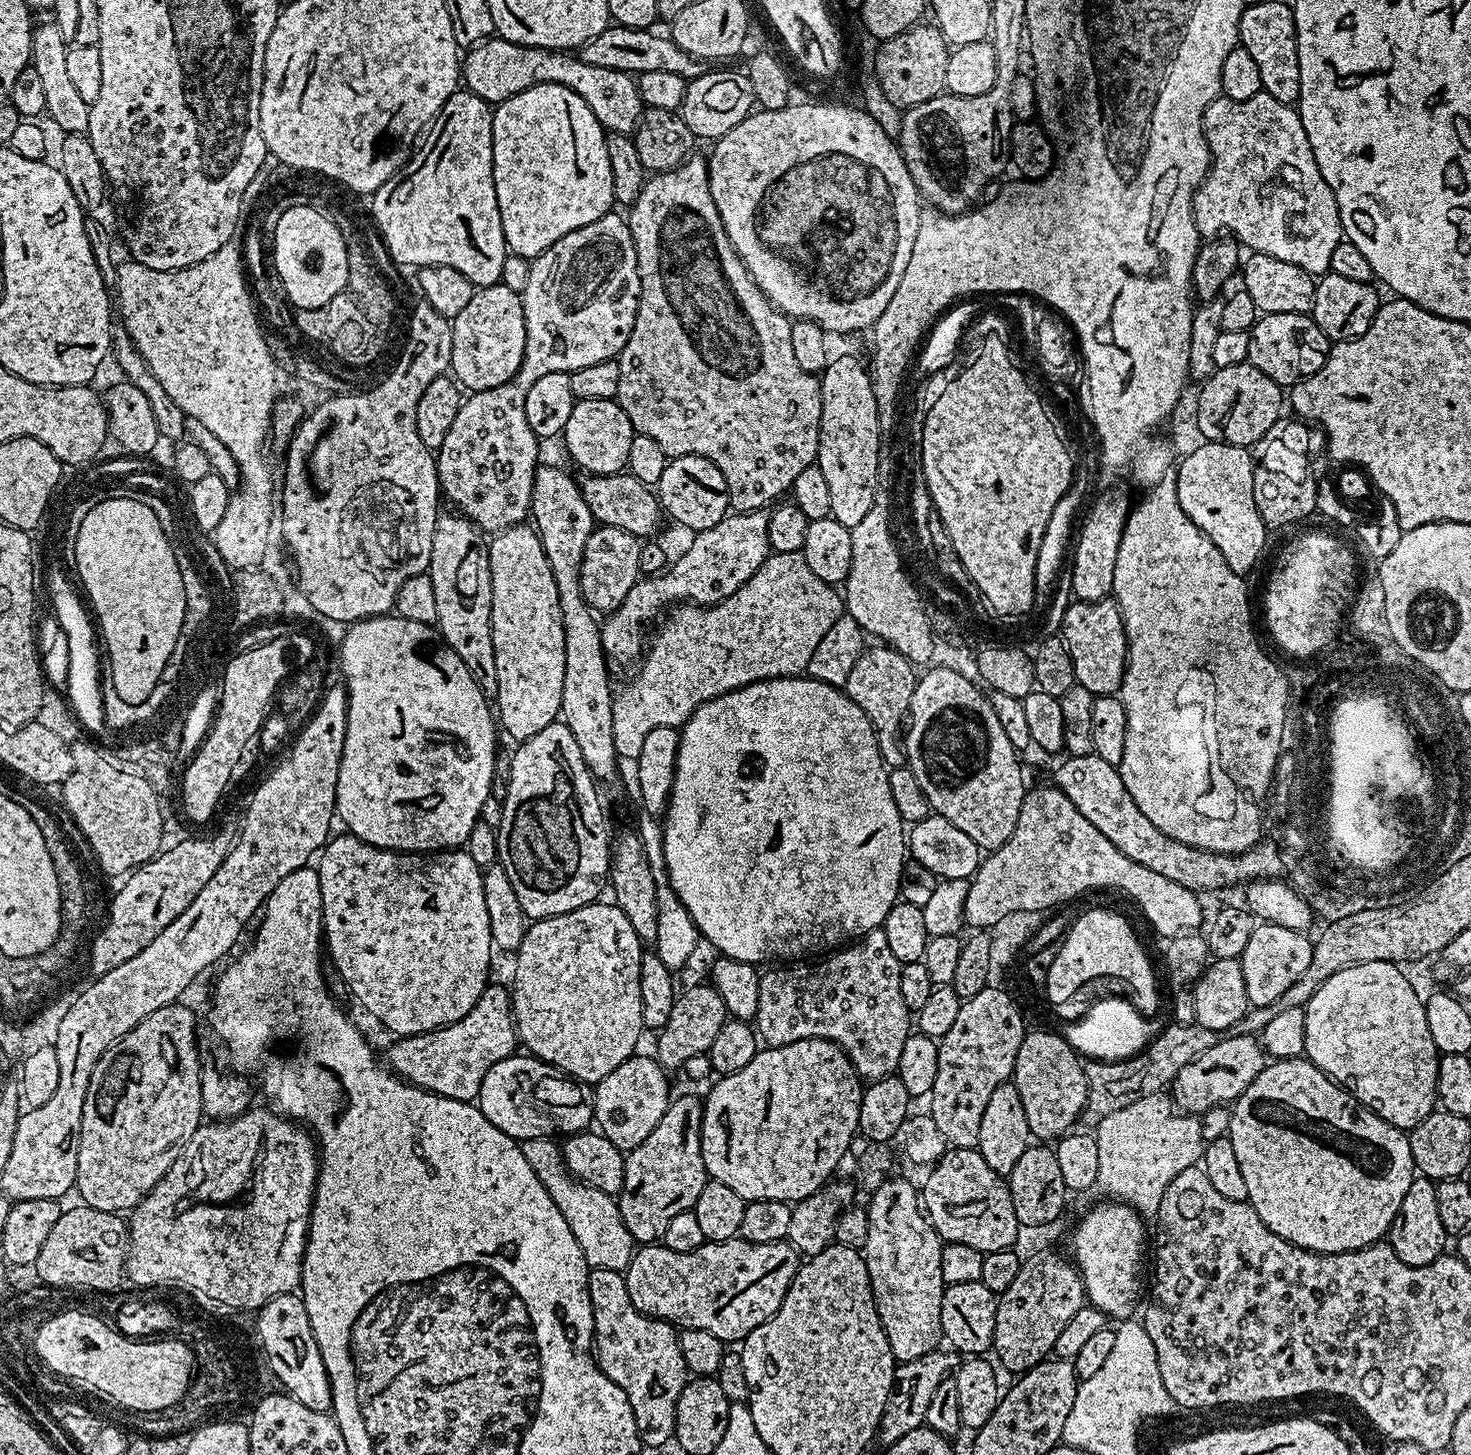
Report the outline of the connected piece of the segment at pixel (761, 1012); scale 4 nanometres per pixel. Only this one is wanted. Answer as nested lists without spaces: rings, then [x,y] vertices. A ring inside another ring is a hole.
[[[883,927],[870,930],[849,943],[843,951],[833,951],[824,959],[828,958],[813,972],[808,968],[796,968],[800,966],[772,966],[759,973],[758,1008],[754,1017],[759,1039],[770,1048],[810,1038],[829,1040],[839,1044],[840,1049],[848,1055],[861,1081],[871,1082],[893,1075],[902,1058],[902,1046],[906,1046],[906,1038],[910,1035],[910,1013],[906,1002],[902,1002],[902,990],[898,990],[900,963],[886,942]]]

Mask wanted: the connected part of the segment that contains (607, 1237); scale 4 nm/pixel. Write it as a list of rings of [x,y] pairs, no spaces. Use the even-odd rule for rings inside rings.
[[[552,1138],[523,1141],[522,1147],[526,1154],[526,1162],[530,1162],[530,1170],[538,1174],[550,1198],[554,1198],[554,1206],[562,1210],[562,1218],[566,1218],[574,1238],[578,1238],[578,1246],[582,1246],[582,1254],[589,1269],[601,1268],[623,1273],[632,1260],[634,1241],[625,1223],[622,1222],[617,1201],[602,1190],[577,1180],[565,1166],[561,1145],[555,1144],[556,1142]]]

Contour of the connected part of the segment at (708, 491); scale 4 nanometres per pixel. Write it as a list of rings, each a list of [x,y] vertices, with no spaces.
[[[674,456],[669,459],[666,470],[658,485],[658,497],[663,511],[673,516],[684,528],[692,528],[693,533],[718,526],[722,518],[729,515],[728,487],[722,470],[701,456]]]

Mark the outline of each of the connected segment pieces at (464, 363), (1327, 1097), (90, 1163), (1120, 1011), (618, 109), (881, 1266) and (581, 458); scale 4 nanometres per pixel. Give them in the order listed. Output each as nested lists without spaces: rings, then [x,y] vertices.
[[[491,284],[473,291],[470,303],[451,321],[453,354],[450,372],[469,393],[490,390],[510,382],[522,366],[522,354],[526,350],[526,322],[524,321],[524,302],[521,293],[510,290],[505,284]]]
[[[1291,1056],[1285,1060],[1273,1059],[1265,1063],[1264,1069],[1246,1086],[1243,1094],[1231,1105],[1230,1126],[1228,1127],[1228,1141],[1234,1146],[1234,1154],[1246,1181],[1247,1203],[1252,1205],[1258,1218],[1274,1234],[1283,1240],[1297,1244],[1299,1248],[1308,1248],[1312,1252],[1349,1252],[1365,1248],[1367,1244],[1383,1241],[1388,1235],[1388,1228],[1398,1214],[1398,1206],[1402,1206],[1402,1198],[1406,1198],[1406,1190],[1410,1190],[1410,1182],[1414,1178],[1414,1165],[1410,1154],[1408,1132],[1396,1128],[1390,1122],[1378,1118],[1378,1114],[1371,1112],[1365,1104],[1355,1100],[1351,1092],[1340,1087],[1335,1080],[1330,1079],[1318,1066],[1311,1064],[1304,1056]]]
[[[184,1002],[154,1010],[130,1034],[98,1058],[90,1074],[86,1102],[82,1106],[82,1126],[78,1146],[78,1174],[75,1191],[94,1210],[127,1213],[143,1200],[157,1182],[174,1166],[180,1149],[200,1127],[204,1116],[200,1085],[200,1048],[196,1045],[196,1016]]]
[[[1113,997],[1096,1003],[1079,1023],[1064,1030],[1066,1041],[1079,1055],[1096,1060],[1125,1060],[1143,1051],[1161,1031],[1155,1017],[1140,1013],[1123,997]]]
[[[489,38],[467,49],[462,60],[462,84],[490,106],[539,84],[561,84],[574,90],[574,94],[590,106],[594,118],[598,118],[608,132],[635,133],[636,124],[646,107],[635,79],[627,72],[591,65],[568,50],[527,48],[524,44],[499,38]]]
[[[893,1178],[885,1179],[874,1188],[872,1193],[872,1201],[866,1204],[868,1214],[868,1233],[866,1234],[866,1242],[862,1249],[864,1265],[868,1271],[870,1278],[870,1286],[872,1287],[872,1297],[876,1303],[878,1310],[878,1318],[882,1322],[882,1330],[886,1334],[886,1342],[890,1342],[890,1350],[894,1354],[897,1362],[905,1360],[913,1360],[914,1358],[922,1358],[922,1354],[930,1354],[937,1351],[938,1345],[942,1340],[942,1294],[945,1290],[944,1279],[942,1278],[942,1250],[944,1244],[941,1241],[938,1233],[932,1229],[932,1223],[928,1220],[927,1215],[922,1211],[922,1200],[918,1195],[918,1188],[911,1184],[908,1180],[892,1180]]]
[[[577,400],[570,422],[564,427],[562,441],[573,462],[584,468],[580,470],[594,476],[610,475],[625,471],[633,435],[630,418],[626,418],[616,400]]]

